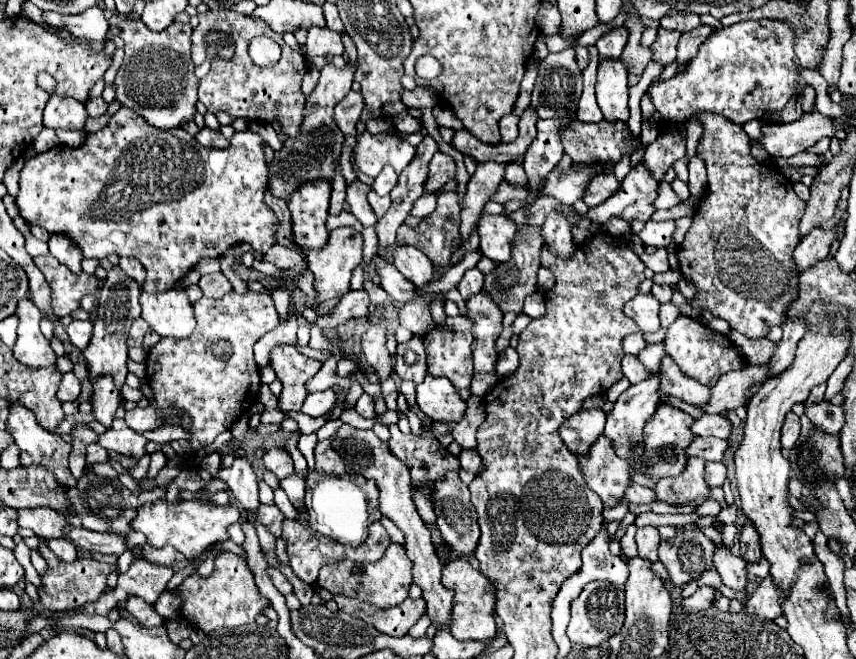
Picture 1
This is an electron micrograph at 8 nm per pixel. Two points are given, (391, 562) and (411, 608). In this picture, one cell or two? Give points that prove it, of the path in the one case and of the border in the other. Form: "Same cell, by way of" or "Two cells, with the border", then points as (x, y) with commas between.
Two cells, with the border (333, 596), (343, 595), (349, 598), (361, 599), (366, 603), (380, 607), (380, 609), (389, 609), (390, 607), (400, 605), (409, 596)

